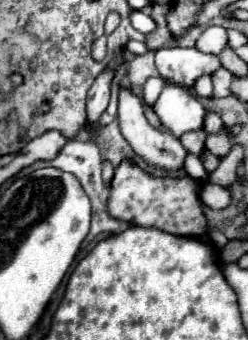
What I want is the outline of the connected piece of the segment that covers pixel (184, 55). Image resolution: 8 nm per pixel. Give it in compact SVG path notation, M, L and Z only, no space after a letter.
M164 47L156 51L156 67L160 77L164 79L164 89L158 97L158 101L152 105L154 113L158 115L160 123L174 135L174 137L182 137L188 131L198 131L204 125L204 117L206 117L206 109L200 103L200 99L194 93L194 83L202 77L202 75L212 75L218 67L220 61L216 55L208 55L198 51L196 47Z

